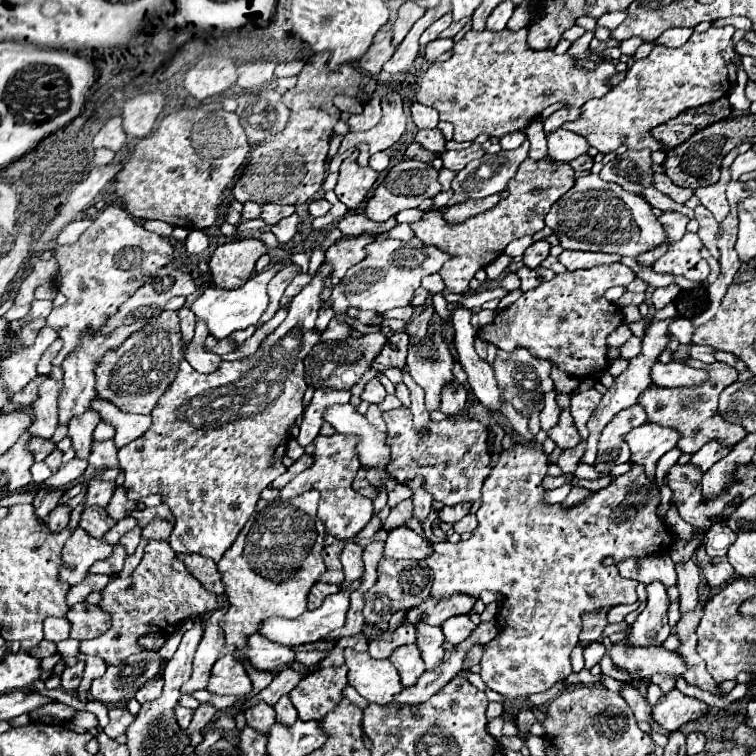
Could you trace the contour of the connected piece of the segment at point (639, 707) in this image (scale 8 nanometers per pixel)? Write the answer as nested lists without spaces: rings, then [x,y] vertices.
[[[626,683],[626,685],[622,687],[620,695],[622,695],[624,701],[630,705],[630,709],[634,711],[634,715],[636,715],[638,721],[648,721],[654,731],[658,731],[658,733],[662,733],[662,735],[668,735],[668,733],[664,733],[664,731],[652,721],[652,717],[650,717],[650,705],[648,705],[648,701],[638,693],[638,689],[634,689],[632,685]]]

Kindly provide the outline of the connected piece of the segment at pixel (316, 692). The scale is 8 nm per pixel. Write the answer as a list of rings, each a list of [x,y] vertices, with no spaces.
[[[318,669],[306,675],[300,685],[290,691],[290,699],[298,709],[298,717],[302,721],[320,721],[328,709],[334,709],[336,701],[342,697],[342,689],[346,687],[346,669]]]

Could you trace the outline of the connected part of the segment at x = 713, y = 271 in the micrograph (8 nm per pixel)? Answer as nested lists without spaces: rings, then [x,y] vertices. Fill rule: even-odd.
[[[703,247],[701,249],[700,252],[701,256],[704,257],[704,259],[706,259],[706,261],[708,261],[709,267],[710,267],[710,274],[706,280],[707,283],[713,283],[716,281],[716,279],[719,277],[720,275],[720,264],[719,261],[717,259],[715,259],[714,257],[712,257],[712,255],[710,255],[710,253],[708,253],[708,249],[706,247]]]

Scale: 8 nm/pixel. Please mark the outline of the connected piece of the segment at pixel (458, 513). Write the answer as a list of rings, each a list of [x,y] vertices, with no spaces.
[[[458,503],[458,505],[452,505],[452,507],[442,507],[438,519],[440,519],[440,523],[450,523],[450,525],[454,525],[454,523],[460,521],[464,515],[468,515],[470,507],[472,507],[472,503]]]

